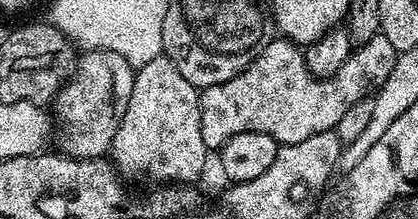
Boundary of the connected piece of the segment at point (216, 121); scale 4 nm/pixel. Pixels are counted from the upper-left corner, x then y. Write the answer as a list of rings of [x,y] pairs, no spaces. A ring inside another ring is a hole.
[[[380,32],[372,36],[372,40],[351,49],[348,60],[344,60],[344,64],[340,64],[340,68],[332,76],[317,78],[312,76],[312,72],[308,72],[305,57],[290,58],[290,49],[292,49],[290,39],[274,36],[274,39],[268,42],[257,51],[258,55],[255,53],[251,57],[248,68],[244,68],[244,72],[232,76],[232,80],[224,80],[222,84],[201,87],[198,95],[200,132],[204,136],[207,151],[217,151],[233,134],[240,132],[264,132],[264,136],[272,136],[272,140],[287,146],[300,144],[300,140],[308,140],[308,136],[316,136],[316,132],[333,130],[336,124],[340,124],[344,112],[352,108],[352,104],[377,91],[382,82],[388,80],[388,72],[392,72],[399,56],[398,50],[392,48],[392,43],[384,40]]]

